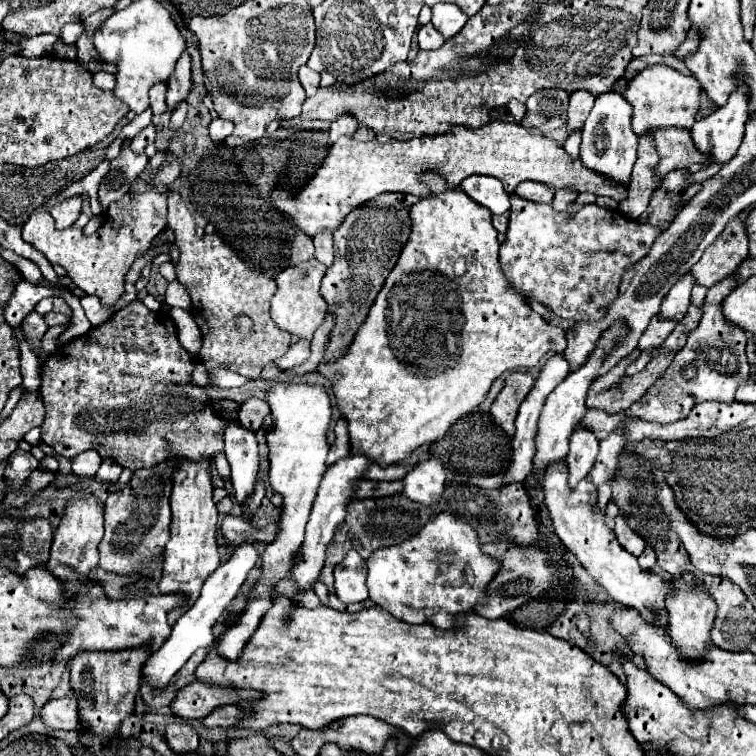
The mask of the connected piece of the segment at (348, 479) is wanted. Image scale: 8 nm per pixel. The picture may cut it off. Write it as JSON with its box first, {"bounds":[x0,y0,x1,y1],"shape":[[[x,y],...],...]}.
{"bounds":[292,456,372,592],"shape":[[[346,456],[342,460],[338,460],[334,466],[330,466],[320,482],[320,488],[318,488],[318,494],[316,494],[316,500],[312,504],[312,512],[310,512],[310,520],[306,524],[306,538],[302,542],[302,558],[300,562],[294,566],[292,570],[292,582],[296,584],[296,590],[300,592],[306,592],[312,588],[312,584],[316,582],[322,566],[324,566],[324,560],[326,560],[326,544],[330,544],[332,536],[334,536],[334,530],[336,526],[344,520],[346,516],[346,506],[348,502],[352,500],[352,494],[356,490],[356,482],[362,478],[360,474],[370,466],[372,462],[370,460],[364,460],[362,456]]]}

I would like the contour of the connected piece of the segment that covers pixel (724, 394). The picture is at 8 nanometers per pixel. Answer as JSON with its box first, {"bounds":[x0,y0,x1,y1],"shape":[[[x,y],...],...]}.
{"bounds":[626,272,748,424],"shape":[[[732,272],[730,276],[716,282],[708,290],[704,314],[698,328],[688,336],[686,346],[674,356],[672,364],[664,372],[664,378],[660,378],[660,382],[656,382],[656,386],[650,388],[650,394],[644,394],[640,402],[632,404],[626,410],[628,420],[640,418],[648,422],[672,424],[684,418],[684,414],[688,414],[688,410],[692,410],[700,402],[706,402],[706,400],[732,402],[734,400],[736,388],[748,380],[748,360],[744,352],[746,332],[724,318],[722,302],[736,286],[738,286],[738,274]]]}

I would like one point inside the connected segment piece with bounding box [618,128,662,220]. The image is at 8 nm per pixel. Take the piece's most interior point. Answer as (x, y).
(645, 181)

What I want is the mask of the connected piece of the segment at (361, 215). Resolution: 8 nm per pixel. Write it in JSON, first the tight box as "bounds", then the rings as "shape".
{"bounds":[320,194,418,362],"shape":[[[380,194],[380,198],[374,198],[372,202],[366,202],[364,206],[358,206],[356,210],[352,210],[352,214],[346,216],[346,222],[340,224],[340,228],[334,232],[334,262],[332,266],[326,270],[324,280],[322,280],[322,288],[320,294],[326,300],[328,314],[336,316],[336,326],[330,332],[330,342],[324,348],[324,360],[332,362],[340,356],[344,356],[358,332],[358,328],[364,324],[368,308],[372,306],[374,298],[378,296],[380,288],[384,286],[384,280],[388,278],[390,270],[394,268],[398,254],[402,252],[404,244],[410,238],[410,208],[418,202],[418,196],[410,196],[410,194]]]}

